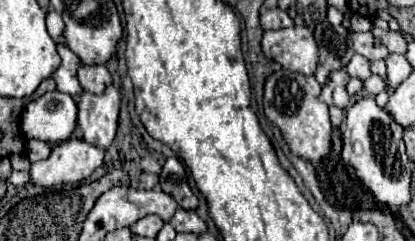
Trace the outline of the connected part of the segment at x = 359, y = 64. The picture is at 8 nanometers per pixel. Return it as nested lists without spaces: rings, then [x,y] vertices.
[[[354,54],[354,58],[350,60],[350,64],[346,66],[346,70],[348,70],[348,76],[350,78],[360,78],[360,80],[366,80],[366,78],[370,78],[372,74],[370,74],[370,70],[368,70],[368,60],[364,58],[364,56],[360,56],[360,54]]]

